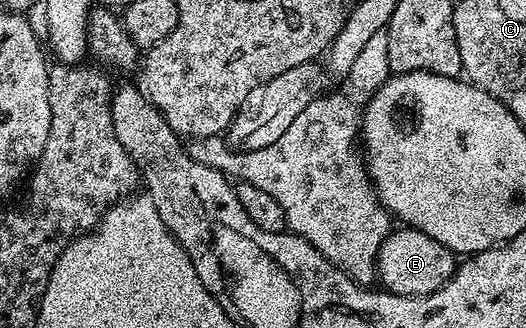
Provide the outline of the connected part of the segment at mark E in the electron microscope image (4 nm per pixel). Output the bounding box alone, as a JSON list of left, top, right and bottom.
[375,228,459,300]

